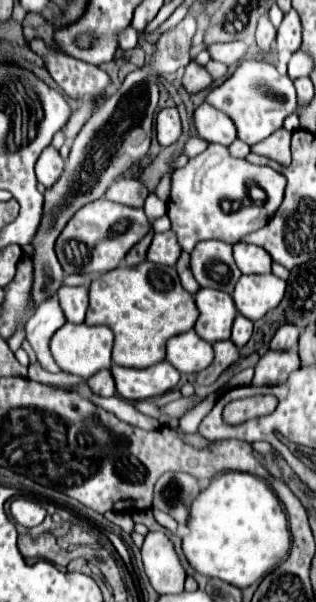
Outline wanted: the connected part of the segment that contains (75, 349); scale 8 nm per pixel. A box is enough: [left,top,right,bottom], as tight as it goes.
[50,322,112,380]

